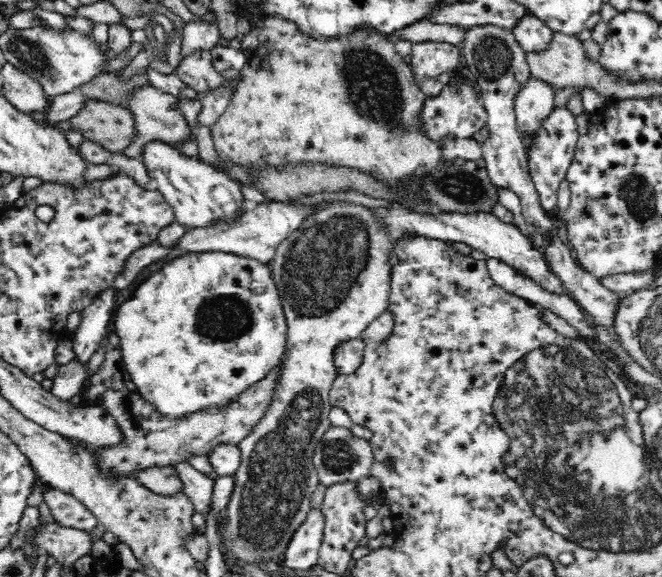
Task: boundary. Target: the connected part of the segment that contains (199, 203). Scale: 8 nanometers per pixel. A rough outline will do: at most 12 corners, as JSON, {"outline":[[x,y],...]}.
{"outline":[[179,144],[139,152],[187,229],[232,218],[245,200],[228,175]]}

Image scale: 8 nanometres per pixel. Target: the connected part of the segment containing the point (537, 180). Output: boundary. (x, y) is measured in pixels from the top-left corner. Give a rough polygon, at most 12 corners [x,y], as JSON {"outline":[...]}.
{"outline":[[556,107],[527,147],[541,207],[557,204],[580,135]]}

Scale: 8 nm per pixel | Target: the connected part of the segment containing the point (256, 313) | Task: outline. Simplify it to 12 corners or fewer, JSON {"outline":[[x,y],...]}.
{"outline":[[188,251],[113,332],[162,415],[226,405],[286,352],[271,267]]}

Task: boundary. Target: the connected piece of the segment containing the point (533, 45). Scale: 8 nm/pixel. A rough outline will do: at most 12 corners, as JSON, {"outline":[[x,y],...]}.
{"outline":[[538,18],[512,32],[527,53],[548,50],[555,36]]}

